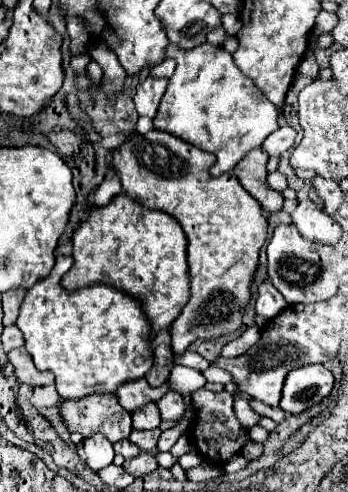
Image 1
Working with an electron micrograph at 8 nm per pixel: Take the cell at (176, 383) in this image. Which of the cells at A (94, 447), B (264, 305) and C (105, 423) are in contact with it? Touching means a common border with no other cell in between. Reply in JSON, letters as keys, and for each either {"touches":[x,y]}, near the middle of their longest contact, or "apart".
{"A":"apart","B":"apart","C":"apart"}

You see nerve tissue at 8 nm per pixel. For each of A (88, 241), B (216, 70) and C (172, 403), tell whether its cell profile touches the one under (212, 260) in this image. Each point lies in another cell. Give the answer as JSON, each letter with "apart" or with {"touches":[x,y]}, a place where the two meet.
{"A":{"touches":[186,243]},"B":{"touches":[197,148]},"C":"apart"}

